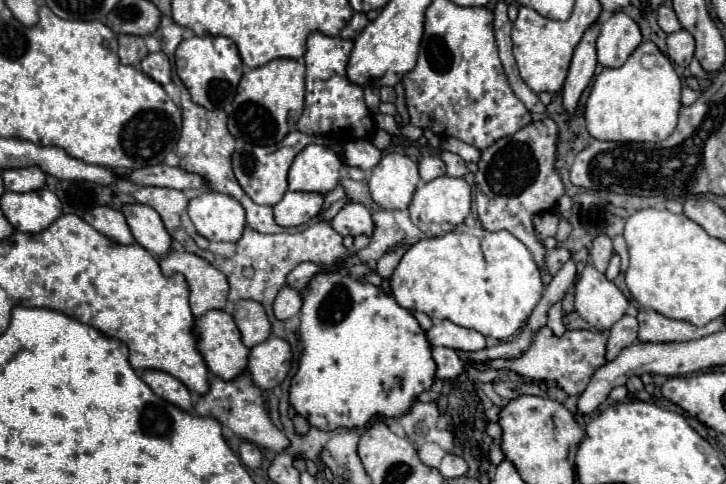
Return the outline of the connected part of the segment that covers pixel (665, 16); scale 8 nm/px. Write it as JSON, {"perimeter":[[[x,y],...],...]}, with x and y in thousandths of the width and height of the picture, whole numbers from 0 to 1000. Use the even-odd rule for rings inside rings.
{"perimeter":[[[910,10],[908,14],[908,27],[905,27],[905,43],[908,43],[908,56],[916,64],[916,68],[930,68],[938,60],[938,48],[930,31],[930,23],[924,14],[916,14]]]}

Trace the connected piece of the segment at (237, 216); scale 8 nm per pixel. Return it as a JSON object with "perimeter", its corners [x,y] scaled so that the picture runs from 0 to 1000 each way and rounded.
{"perimeter":[[[285,395],[263,411],[258,436],[274,486],[288,498],[329,498],[335,486],[337,432],[310,399]]]}

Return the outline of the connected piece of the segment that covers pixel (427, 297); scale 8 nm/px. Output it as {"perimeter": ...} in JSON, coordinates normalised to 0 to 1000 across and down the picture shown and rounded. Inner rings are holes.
{"perimeter":[[[638,461],[610,490],[585,490],[563,510],[539,572],[539,597],[544,622],[558,638],[588,647],[594,659],[618,659],[635,676],[657,680],[668,696],[698,705],[701,696],[715,688],[715,680],[723,671],[726,655],[742,626],[748,581],[729,514],[709,486],[704,486],[701,477],[676,481],[665,469],[646,469]]]}

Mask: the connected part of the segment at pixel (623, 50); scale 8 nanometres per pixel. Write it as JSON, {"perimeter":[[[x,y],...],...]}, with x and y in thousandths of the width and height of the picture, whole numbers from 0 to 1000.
{"perimeter":[[[858,23],[844,27],[822,76],[822,126],[831,138],[855,138],[864,118],[880,97],[883,64],[877,48]]]}

